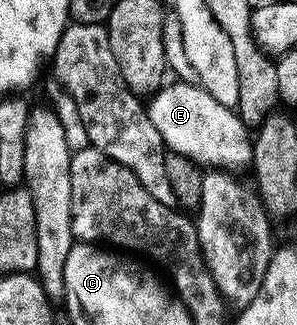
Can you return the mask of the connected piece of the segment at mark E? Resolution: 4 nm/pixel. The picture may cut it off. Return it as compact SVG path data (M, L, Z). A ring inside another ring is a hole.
M193 81L170 84L163 85L146 106L146 114L156 124L167 151L188 156L206 168L238 168L234 166L245 162L247 165L252 158L252 138L237 113Z

